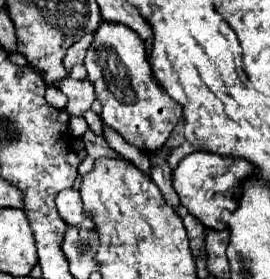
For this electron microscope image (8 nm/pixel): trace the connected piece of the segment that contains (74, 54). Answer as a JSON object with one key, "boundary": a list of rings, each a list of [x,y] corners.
{"boundary":[[[88,33],[88,35],[84,35],[82,39],[78,39],[78,41],[68,49],[68,53],[66,53],[66,57],[64,57],[64,65],[66,65],[68,69],[70,69],[74,63],[84,61],[86,51],[88,51],[88,47],[92,45],[92,39],[94,39],[94,33]]]}

